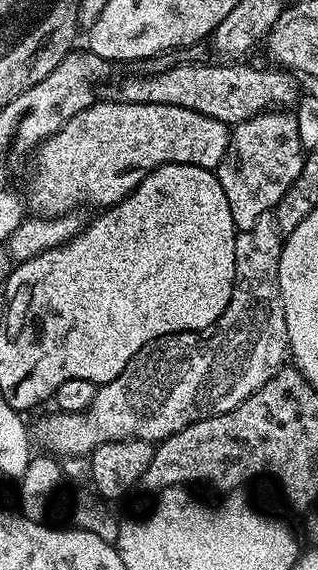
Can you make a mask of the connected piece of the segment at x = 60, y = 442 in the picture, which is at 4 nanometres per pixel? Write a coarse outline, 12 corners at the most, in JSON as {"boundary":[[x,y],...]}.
{"boundary":[[271,213],[235,237],[235,288],[199,331],[146,343],[56,456],[158,445],[229,413],[289,359]]}

